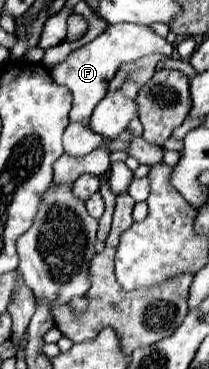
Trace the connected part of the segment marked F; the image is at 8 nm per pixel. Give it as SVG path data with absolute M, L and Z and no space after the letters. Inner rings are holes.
M132 23L110 25L92 43L76 49L76 51L72 51L70 57L64 63L60 63L58 67L54 67L50 71L52 77L54 77L54 81L60 83L60 85L66 85L70 89L70 93L74 95L72 111L70 111L70 121L80 121L80 123L88 125L88 119L90 119L94 107L106 95L106 87L112 81L112 77L116 75L118 67L122 63L136 61L136 59L152 55L152 53L162 53L162 55L170 57L172 45L166 39L162 39L160 35L156 35L150 27L132 25Z

